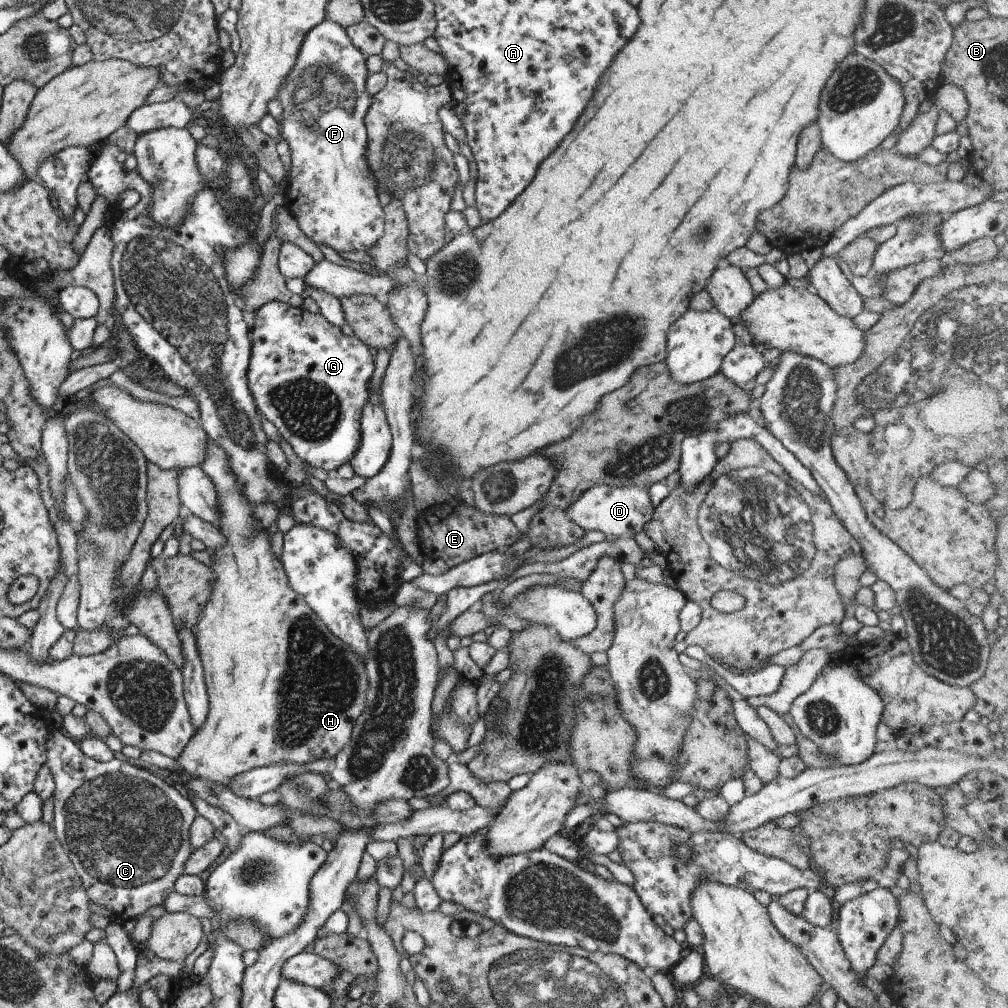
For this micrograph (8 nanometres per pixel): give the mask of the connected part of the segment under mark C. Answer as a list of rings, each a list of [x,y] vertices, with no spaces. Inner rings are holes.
[[[51,728],[45,742],[45,763],[54,782],[53,832],[72,862],[88,900],[109,910],[116,919],[138,919],[150,906],[161,906],[165,896],[174,890],[175,881],[192,851],[189,827],[195,809],[185,795],[164,781],[163,774],[149,773],[119,755],[106,763],[87,758],[76,744],[55,728]]]

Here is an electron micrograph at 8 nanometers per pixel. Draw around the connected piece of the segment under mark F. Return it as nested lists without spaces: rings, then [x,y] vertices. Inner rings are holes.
[[[326,18],[304,36],[293,68],[285,76],[277,98],[282,114],[279,118],[279,139],[287,142],[290,151],[290,172],[285,190],[285,207],[296,220],[299,230],[313,244],[328,246],[337,254],[367,252],[381,236],[384,216],[376,193],[377,182],[365,156],[367,136],[364,116],[370,96],[365,90],[366,57],[351,44],[344,28]]]

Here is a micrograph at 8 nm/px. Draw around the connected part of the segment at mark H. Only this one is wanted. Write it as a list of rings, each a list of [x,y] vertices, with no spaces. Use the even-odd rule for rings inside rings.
[[[208,440],[205,458],[203,458],[203,462],[198,467],[209,476],[209,480],[213,482],[215,494],[219,496],[219,520],[217,522],[219,522],[219,532],[225,538],[225,546],[213,551],[213,564],[210,566],[214,577],[213,582],[211,582],[211,594],[209,594],[207,604],[199,612],[197,624],[193,627],[206,688],[207,718],[203,720],[203,726],[194,732],[189,742],[185,745],[183,752],[175,759],[175,762],[192,779],[209,780],[209,782],[215,782],[215,784],[221,784],[221,786],[228,788],[227,784],[231,782],[233,776],[257,767],[276,765],[277,763],[307,764],[307,762],[319,760],[323,756],[333,759],[337,752],[347,744],[353,723],[363,712],[367,677],[365,676],[364,662],[361,662],[361,658],[351,648],[347,648],[347,644],[343,644],[339,638],[335,638],[321,620],[317,618],[317,615],[311,611],[311,608],[305,604],[305,600],[289,588],[281,563],[271,552],[267,531],[261,530],[261,528],[257,530],[258,523],[253,518],[253,504],[249,504],[245,500],[245,496],[243,496],[235,476],[233,476],[231,468],[227,466],[227,454],[219,446],[215,446],[211,440]]]

